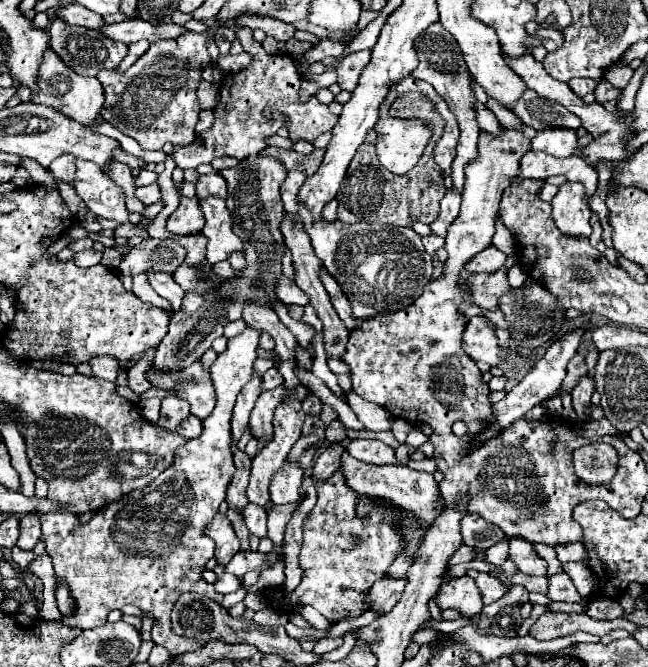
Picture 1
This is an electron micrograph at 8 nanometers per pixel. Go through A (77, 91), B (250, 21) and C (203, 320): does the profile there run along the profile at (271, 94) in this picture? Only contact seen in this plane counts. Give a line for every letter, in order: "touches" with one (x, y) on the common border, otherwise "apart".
A: apart
B: touches (246, 26)
C: touches (250, 155)

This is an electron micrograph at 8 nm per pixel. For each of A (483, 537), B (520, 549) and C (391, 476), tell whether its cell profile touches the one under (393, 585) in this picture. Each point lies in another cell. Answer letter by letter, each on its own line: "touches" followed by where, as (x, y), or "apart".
A: apart
B: apart
C: apart

